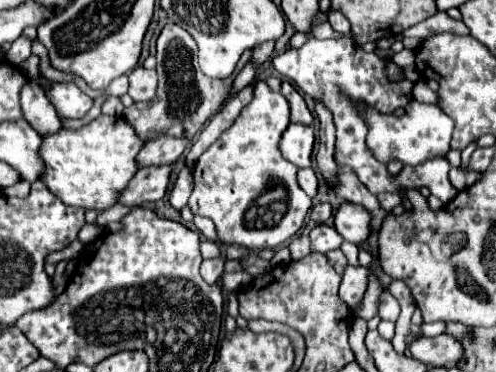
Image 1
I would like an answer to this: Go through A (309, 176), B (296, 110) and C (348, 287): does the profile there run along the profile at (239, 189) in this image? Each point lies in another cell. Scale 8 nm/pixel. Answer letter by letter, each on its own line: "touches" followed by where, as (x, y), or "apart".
A: touches (301, 187)
B: touches (288, 104)
C: apart

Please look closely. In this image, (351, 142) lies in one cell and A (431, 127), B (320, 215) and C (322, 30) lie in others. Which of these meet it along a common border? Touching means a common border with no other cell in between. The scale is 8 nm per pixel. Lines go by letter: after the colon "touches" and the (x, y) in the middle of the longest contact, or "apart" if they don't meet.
A: touches (366, 138)
B: apart
C: touches (323, 39)

